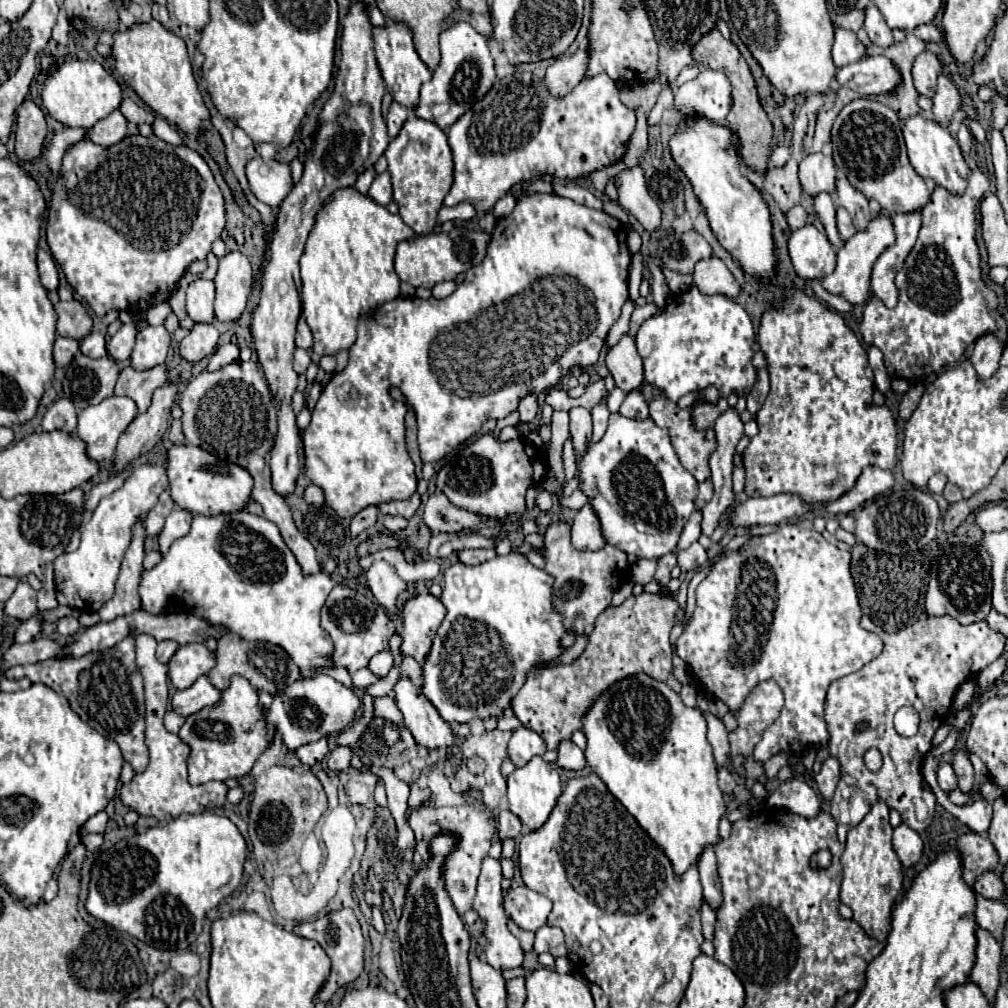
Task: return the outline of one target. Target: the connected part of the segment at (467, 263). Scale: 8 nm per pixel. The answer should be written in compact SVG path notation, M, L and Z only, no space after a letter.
M465 226L453 228L449 234L443 232L431 232L425 236L417 236L413 240L401 242L397 246L395 256L395 272L403 282L409 282L411 286L423 286L433 288L439 282L455 280L459 274L467 272L471 266L477 266L485 258L485 250L491 236L483 230L469 230Z

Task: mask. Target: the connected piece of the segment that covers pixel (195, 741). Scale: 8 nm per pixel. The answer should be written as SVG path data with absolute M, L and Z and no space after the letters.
M241 676L231 678L229 690L221 692L219 704L189 716L179 738L191 748L189 784L205 784L209 780L241 778L251 772L255 760L269 748L269 726L263 718L263 706L257 690Z

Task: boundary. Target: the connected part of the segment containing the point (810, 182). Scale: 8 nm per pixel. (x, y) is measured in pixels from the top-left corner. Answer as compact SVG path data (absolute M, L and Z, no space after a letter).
M809 154L801 164L799 164L799 180L803 190L809 196L817 196L821 192L835 194L835 178L837 170L833 164L831 156L825 154Z

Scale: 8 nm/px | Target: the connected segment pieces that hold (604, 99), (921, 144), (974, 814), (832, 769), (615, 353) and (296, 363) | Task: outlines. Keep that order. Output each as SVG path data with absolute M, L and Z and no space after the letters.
M515 72L515 74L509 74L509 76L501 78L501 80L497 80L497 82L493 84L493 88L485 94L485 98L479 100L467 114L463 114L463 116L447 130L449 146L451 146L451 150L453 150L453 162L455 162L455 180L453 180L453 186L451 186L449 194L447 194L447 198L445 198L447 202L443 202L443 204L447 204L447 206L457 206L459 202L469 202L469 204L473 204L473 206L477 208L477 212L489 212L489 210L493 210L495 202L497 202L499 198L503 198L515 184L519 184L519 182L531 182L531 180L539 178L539 176L545 174L545 172L551 174L551 176L555 176L555 178L561 178L561 180L565 180L565 178L575 180L575 178L579 178L579 176L587 176L587 174L591 174L591 172L595 172L595 170L601 170L601 168L605 168L605 166L609 166L609 164L615 164L615 162L623 160L623 156L625 156L625 152L627 152L627 142L629 142L633 130L635 130L635 112L633 112L629 106L625 106L625 104L621 102L619 90L617 90L615 82L611 82L611 78L607 78L607 74L597 74L595 78L585 78L579 86L575 86L575 90L573 90L571 94L567 94L567 96L563 96L563 98L555 98L555 96L547 90L547 86L543 86L543 78L537 78L537 76L533 76L531 72Z
M913 116L913 118L907 118L903 124L903 138L905 138L911 166L921 178L933 180L935 186L943 186L949 194L963 194L963 190L967 188L967 176L971 174L971 170L963 160L963 154L955 136L951 136L943 126L939 126L937 122L925 116Z
M935 790L935 796L937 796L937 802L947 810L951 812L961 824L965 824L971 832L975 834L987 834L989 826L991 826L991 818L993 818L993 810L991 810L991 804L985 802L985 800L975 800L967 806L955 806L949 796L943 796L943 790Z
M829 756L825 762L823 762L823 768L821 772L815 776L815 782L817 782L817 788L821 792L821 796L825 800L831 800L833 792L835 792L835 786L839 782L839 774L841 774L841 766L839 766L839 760L835 756Z
M623 336L609 352L607 352L607 368L615 380L615 386L629 394L631 390L643 390L643 364L641 356L635 348L635 340L631 336Z
M297 348L297 350L295 350L295 360L293 360L293 370L295 370L297 374L305 374L305 370L307 370L309 364L311 364L309 352Z

